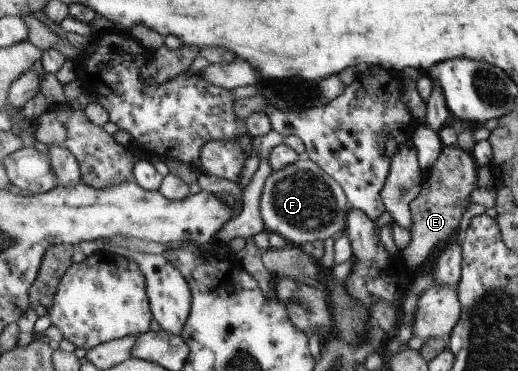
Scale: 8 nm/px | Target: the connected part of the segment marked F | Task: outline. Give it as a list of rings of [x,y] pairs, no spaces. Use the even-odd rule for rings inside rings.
[[[306,156],[295,164],[271,172],[271,176],[268,177],[262,192],[260,209],[268,233],[277,233],[288,244],[303,248],[305,243],[323,241],[327,238],[335,239],[339,232],[343,234],[348,225],[351,204],[341,184]]]

